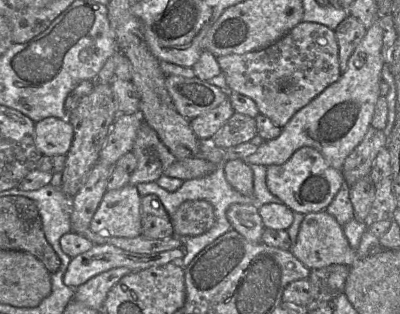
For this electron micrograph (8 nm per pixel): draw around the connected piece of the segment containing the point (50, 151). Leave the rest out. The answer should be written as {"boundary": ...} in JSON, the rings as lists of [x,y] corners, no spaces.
{"boundary":[[[47,117],[34,125],[35,143],[43,155],[66,155],[74,130],[67,118]]]}

